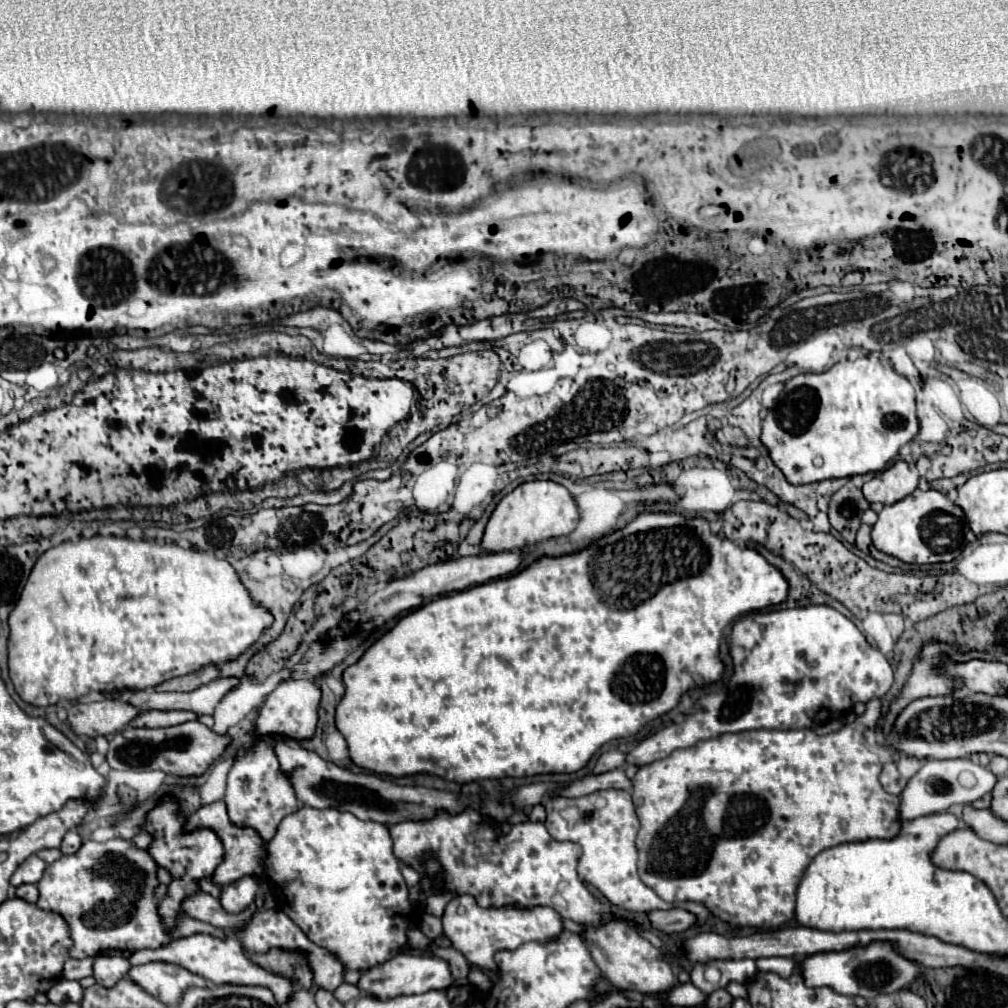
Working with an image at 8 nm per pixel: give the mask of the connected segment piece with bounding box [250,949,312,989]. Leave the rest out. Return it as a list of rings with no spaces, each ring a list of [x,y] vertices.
[[[272,949],[268,953],[250,955],[250,961],[258,963],[262,969],[266,969],[270,973],[292,979],[302,989],[312,987],[310,967],[306,965],[306,959],[300,953],[286,953],[282,949]]]

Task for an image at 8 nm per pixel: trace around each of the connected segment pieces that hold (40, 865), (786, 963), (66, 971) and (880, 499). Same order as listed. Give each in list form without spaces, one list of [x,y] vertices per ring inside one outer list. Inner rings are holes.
[[[30,855],[12,875],[10,879],[10,885],[12,887],[18,887],[22,883],[38,883],[44,875],[44,869],[46,869],[46,863],[38,857],[38,855]]]
[[[794,957],[758,959],[758,969],[764,973],[776,973],[780,977],[790,977],[798,969],[798,959],[794,959]]]
[[[66,959],[64,967],[62,967],[62,979],[74,979],[80,981],[82,977],[92,975],[92,963],[94,959]]]
[[[896,461],[888,469],[880,471],[870,479],[862,491],[868,503],[894,505],[910,495],[918,487],[918,469],[914,463]]]

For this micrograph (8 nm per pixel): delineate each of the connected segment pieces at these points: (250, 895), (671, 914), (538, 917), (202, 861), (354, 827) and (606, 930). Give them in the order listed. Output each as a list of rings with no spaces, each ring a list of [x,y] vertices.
[[[242,877],[220,889],[220,905],[226,913],[242,913],[250,907],[258,893],[258,883],[252,877]]]
[[[668,909],[668,911],[650,911],[650,925],[662,933],[680,933],[696,923],[696,917],[684,909]]]
[[[456,895],[450,899],[442,913],[442,927],[444,935],[450,939],[452,947],[460,951],[470,965],[476,965],[480,969],[496,971],[494,953],[500,949],[518,949],[526,941],[552,941],[558,937],[562,927],[562,917],[554,913],[550,907],[514,907],[506,905],[500,909],[482,909],[480,905],[474,905],[474,899],[470,895]]]
[[[164,799],[156,809],[152,809],[148,813],[148,819],[144,825],[144,829],[154,835],[154,843],[148,849],[150,855],[158,861],[160,867],[166,867],[174,877],[170,883],[170,889],[168,889],[168,897],[160,903],[160,915],[162,915],[164,925],[168,929],[176,923],[176,915],[182,913],[182,909],[180,909],[182,899],[188,897],[190,893],[198,891],[196,879],[202,879],[202,877],[208,879],[214,873],[214,869],[220,865],[222,855],[224,855],[222,843],[218,841],[218,837],[210,829],[196,829],[196,831],[186,833],[182,829],[184,819],[178,815],[178,809],[180,809],[178,801]]]
[[[302,805],[280,821],[274,837],[266,845],[266,877],[278,907],[312,943],[328,949],[344,965],[344,971],[356,969],[362,973],[390,961],[398,953],[410,951],[408,931],[418,925],[422,909],[410,903],[408,885],[392,853],[392,839],[384,825],[362,821],[348,811]]]
[[[606,921],[600,927],[586,927],[582,933],[582,939],[586,947],[590,949],[590,955],[594,963],[600,967],[604,977],[618,987],[626,991],[638,991],[638,993],[658,993],[668,991],[674,987],[674,975],[670,965],[662,959],[662,953],[652,947],[646,939],[642,939],[630,925],[622,921]]]

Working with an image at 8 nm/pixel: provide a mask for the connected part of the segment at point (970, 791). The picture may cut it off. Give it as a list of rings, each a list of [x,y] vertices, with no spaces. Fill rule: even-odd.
[[[968,757],[946,759],[946,761],[926,759],[922,769],[908,781],[906,789],[900,795],[900,819],[910,821],[910,819],[916,819],[920,815],[944,813],[954,803],[962,803],[962,805],[974,803],[982,795],[990,793],[994,789],[994,785],[996,785],[996,775],[990,769],[970,761]]]

